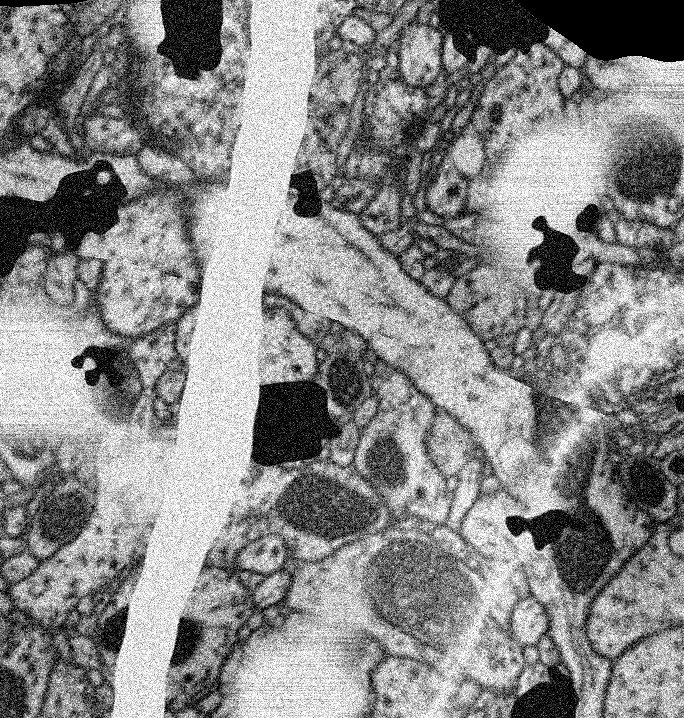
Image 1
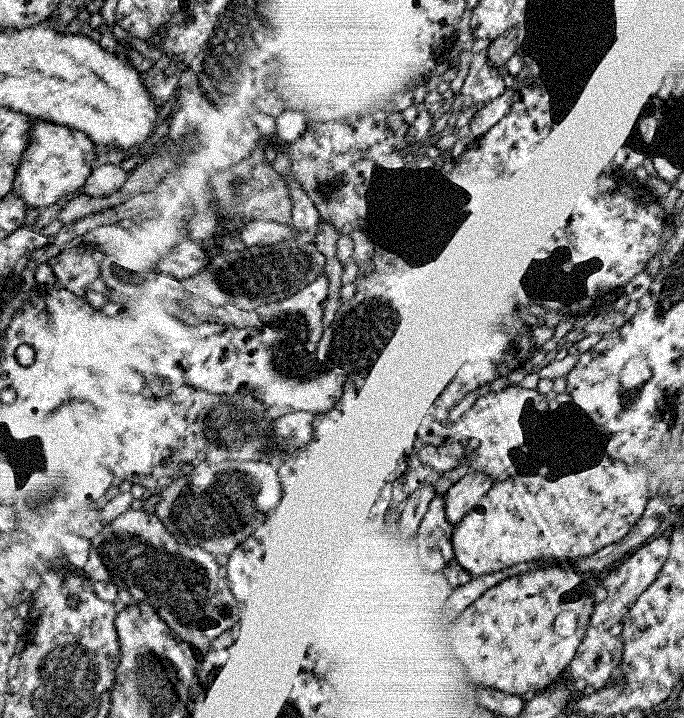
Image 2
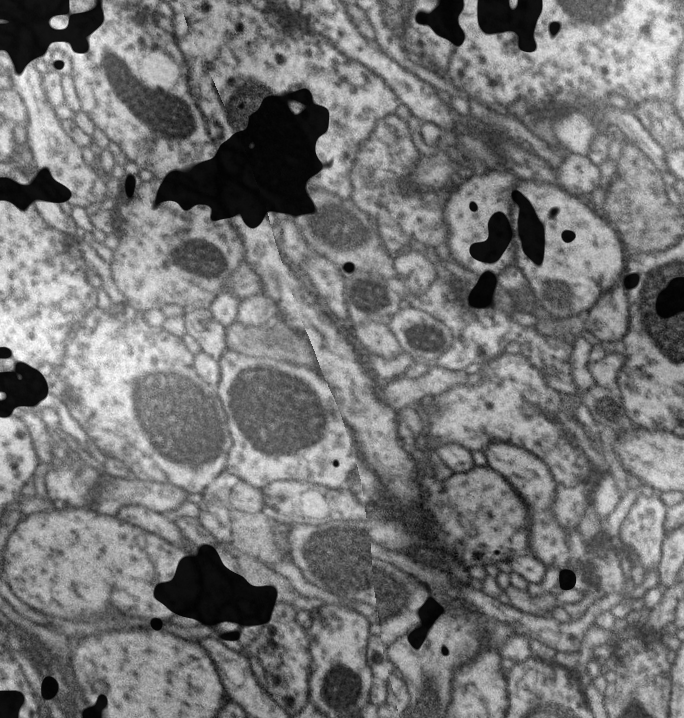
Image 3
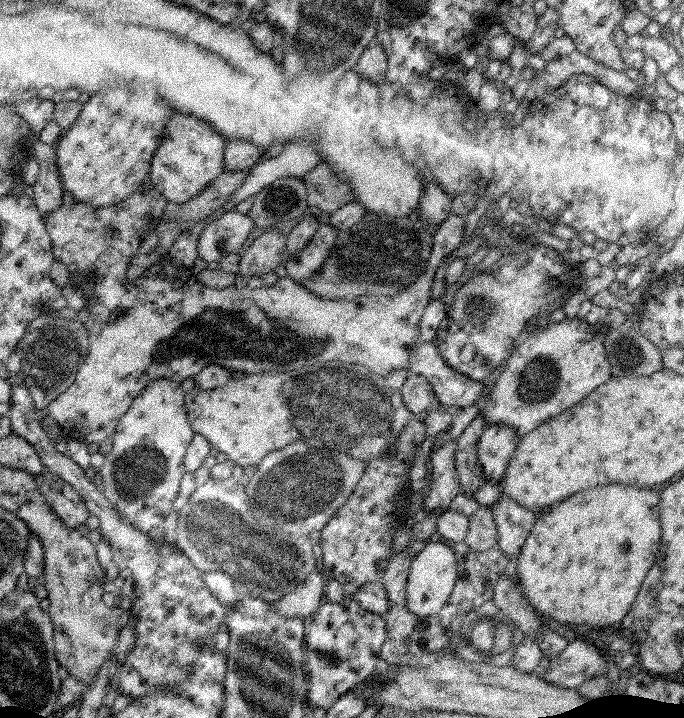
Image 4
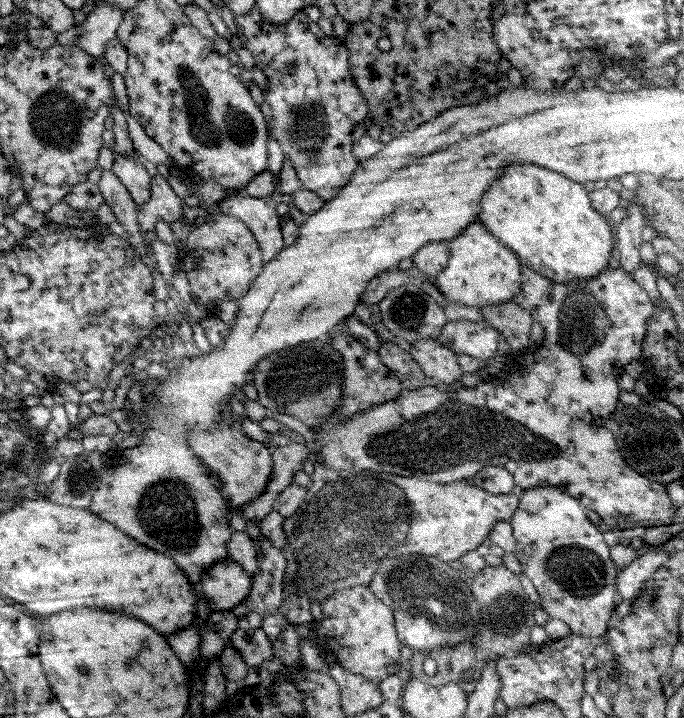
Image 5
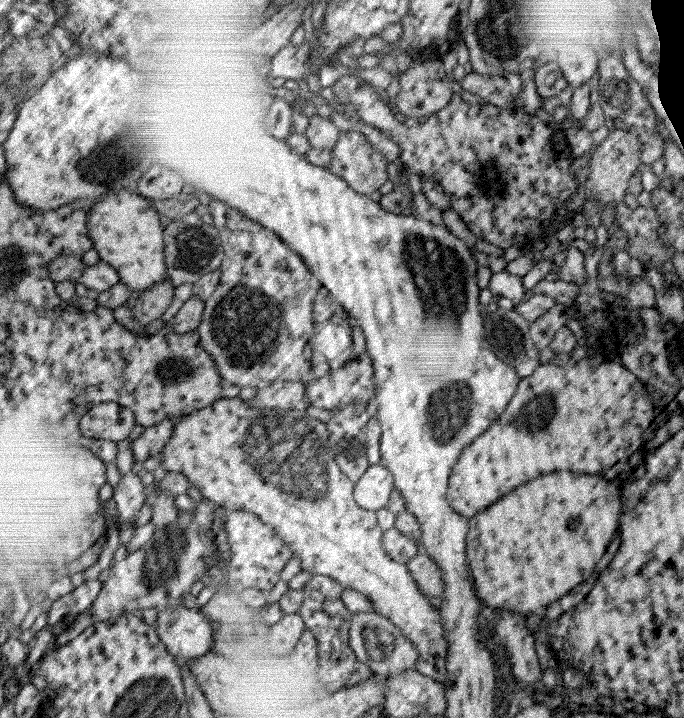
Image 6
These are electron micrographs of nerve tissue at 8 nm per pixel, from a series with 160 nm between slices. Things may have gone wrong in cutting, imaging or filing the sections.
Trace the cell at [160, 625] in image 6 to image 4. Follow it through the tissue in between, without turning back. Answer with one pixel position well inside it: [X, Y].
[308, 596]

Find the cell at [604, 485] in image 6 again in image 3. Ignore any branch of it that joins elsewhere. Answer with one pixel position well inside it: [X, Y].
[153, 687]

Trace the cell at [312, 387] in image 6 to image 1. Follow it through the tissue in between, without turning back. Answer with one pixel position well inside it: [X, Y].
[493, 527]

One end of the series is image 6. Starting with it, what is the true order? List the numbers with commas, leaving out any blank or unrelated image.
6, 1, 5, 4, 2, 3

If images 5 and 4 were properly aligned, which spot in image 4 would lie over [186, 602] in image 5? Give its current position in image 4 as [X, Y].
[524, 474]

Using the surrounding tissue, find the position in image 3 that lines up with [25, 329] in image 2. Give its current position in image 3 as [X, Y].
[542, 388]

